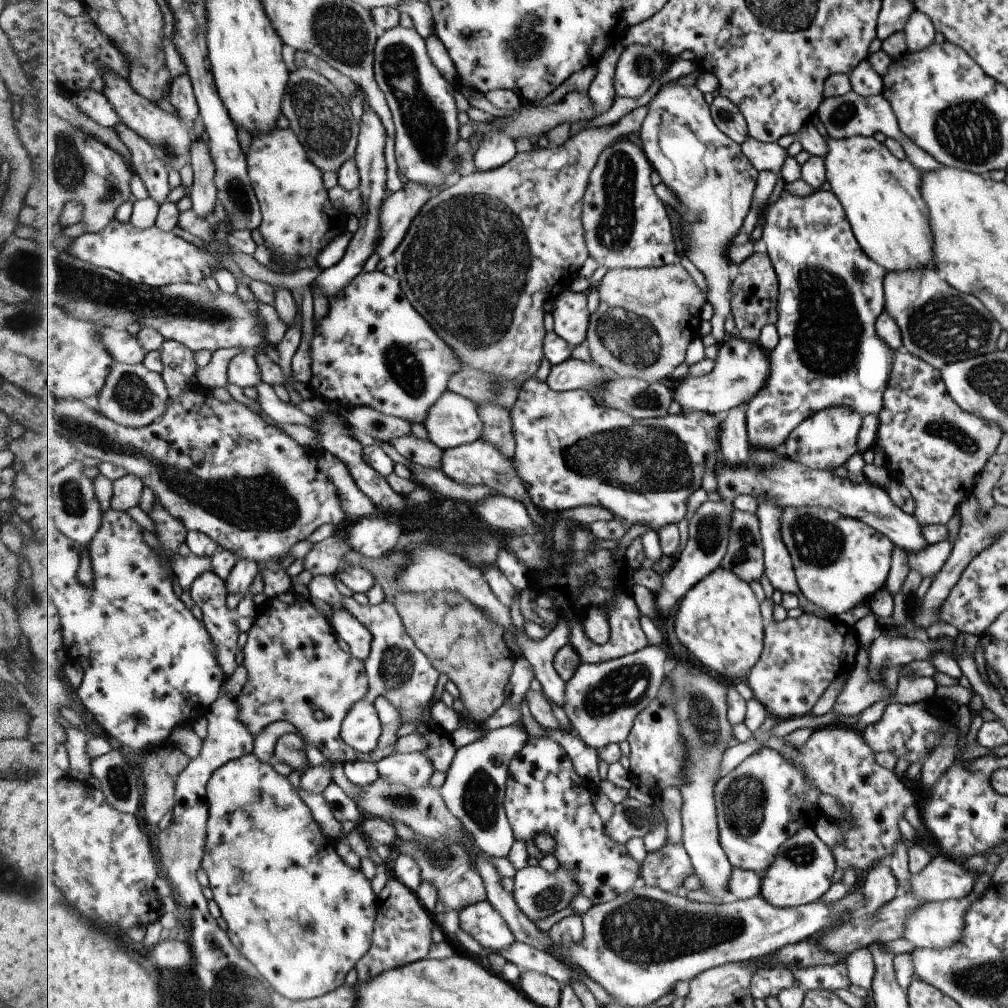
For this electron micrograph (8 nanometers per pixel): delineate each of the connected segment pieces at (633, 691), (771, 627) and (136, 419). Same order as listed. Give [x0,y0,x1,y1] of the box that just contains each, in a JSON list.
[[563,645,671,751],[746,612,857,720],[99,361,171,427]]

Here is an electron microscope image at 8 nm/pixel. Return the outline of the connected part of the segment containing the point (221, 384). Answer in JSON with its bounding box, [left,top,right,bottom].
[196,348,243,390]

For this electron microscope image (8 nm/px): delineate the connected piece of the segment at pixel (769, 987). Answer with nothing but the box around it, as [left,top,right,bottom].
[751,967,802,999]

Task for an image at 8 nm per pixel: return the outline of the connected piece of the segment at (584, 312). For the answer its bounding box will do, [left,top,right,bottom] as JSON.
[553,290,593,348]

